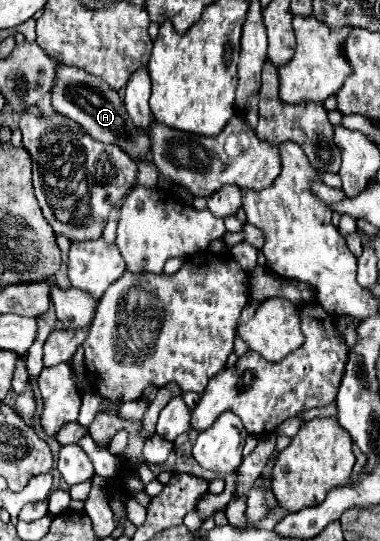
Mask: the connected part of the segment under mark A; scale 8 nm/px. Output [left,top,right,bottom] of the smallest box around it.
[52,67,150,161]

